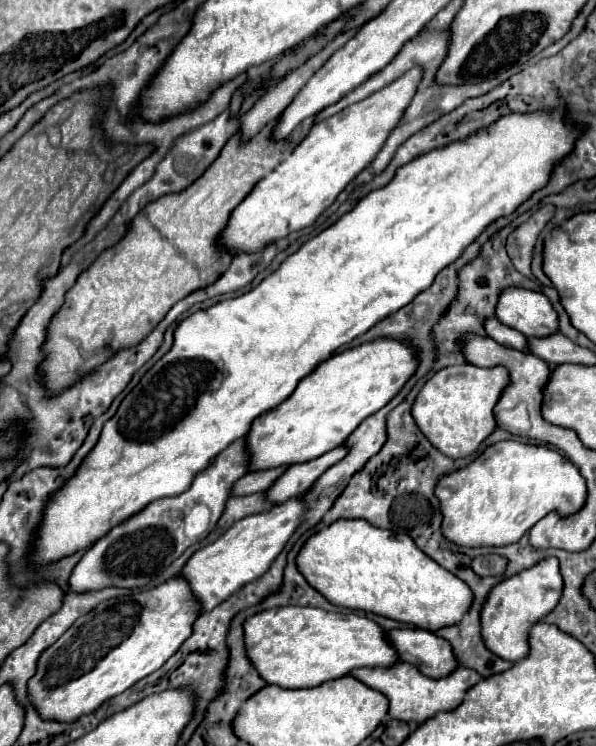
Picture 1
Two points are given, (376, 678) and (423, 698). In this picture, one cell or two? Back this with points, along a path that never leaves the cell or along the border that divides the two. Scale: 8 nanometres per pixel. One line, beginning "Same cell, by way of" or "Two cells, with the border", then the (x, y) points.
Same cell, by way of (411, 697)

